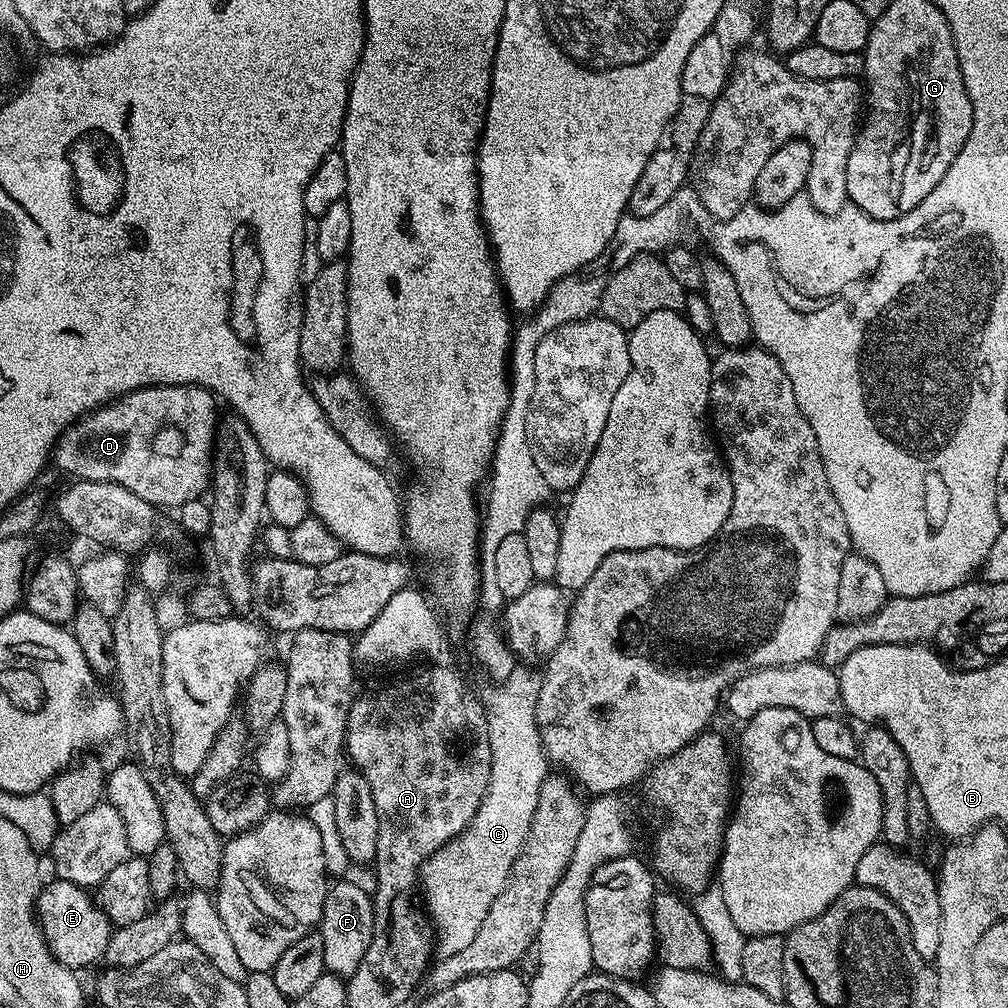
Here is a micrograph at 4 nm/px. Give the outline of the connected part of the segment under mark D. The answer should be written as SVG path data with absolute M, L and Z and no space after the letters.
M155 384L153 388L127 392L71 424L56 439L51 463L56 463L76 480L114 482L126 486L130 494L138 494L138 498L150 502L157 510L178 510L186 502L203 497L203 492L205 495L209 491L218 423L216 404L217 397L196 384Z

